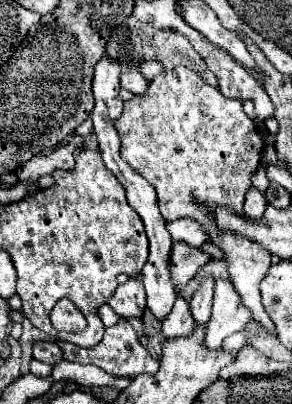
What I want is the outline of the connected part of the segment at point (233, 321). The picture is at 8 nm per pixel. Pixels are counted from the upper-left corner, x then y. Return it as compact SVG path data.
M216 279L216 293L212 317L208 321L206 331L206 345L210 349L218 349L228 335L240 331L250 319L252 313L242 305L242 297L236 293L234 283L228 279Z

